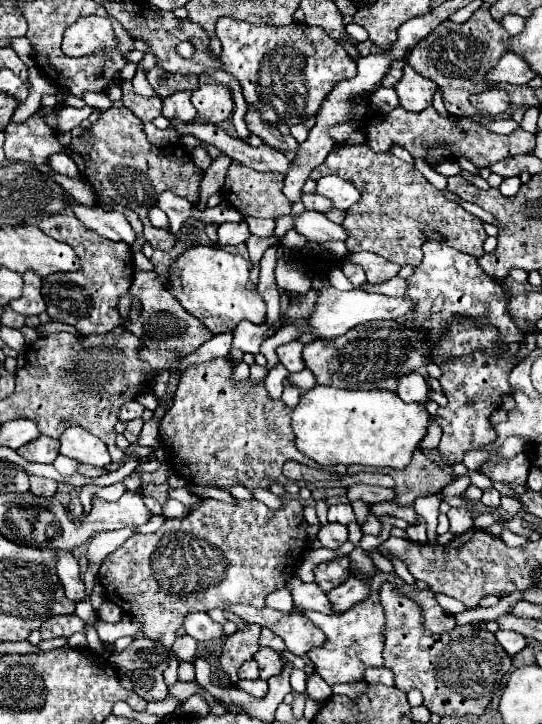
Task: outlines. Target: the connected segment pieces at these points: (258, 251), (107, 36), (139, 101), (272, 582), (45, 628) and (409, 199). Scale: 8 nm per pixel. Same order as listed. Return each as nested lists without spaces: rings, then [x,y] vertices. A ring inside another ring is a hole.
[[[250,234],[250,238],[246,240],[248,252],[250,252],[250,262],[256,264],[262,258],[262,254],[274,244],[274,240],[278,240],[274,234],[272,236],[256,236],[256,234]]]
[[[100,16],[80,18],[64,32],[62,40],[62,52],[72,58],[114,50],[118,46],[120,42],[112,30],[110,20]]]
[[[124,82],[122,84],[122,102],[128,110],[132,110],[136,114],[136,118],[140,118],[142,122],[152,122],[154,118],[158,118],[162,114],[162,98],[158,96],[138,96],[132,88],[132,82]]]
[[[284,498],[282,500],[282,508],[278,510],[272,510],[268,508],[266,504],[258,502],[258,500],[234,500],[234,502],[220,502],[220,500],[202,500],[200,506],[196,510],[190,510],[188,516],[184,518],[172,518],[172,520],[166,520],[160,530],[156,530],[154,534],[134,534],[130,536],[116,552],[112,552],[100,566],[100,578],[102,578],[102,586],[106,590],[106,598],[112,600],[114,604],[118,604],[124,612],[132,614],[134,618],[138,618],[142,622],[142,632],[144,636],[164,644],[166,648],[170,648],[176,640],[176,628],[182,626],[182,620],[188,612],[208,612],[212,608],[224,608],[224,604],[252,604],[256,608],[262,608],[264,606],[264,598],[274,592],[274,590],[280,590],[284,588],[284,584],[294,576],[294,566],[300,562],[302,558],[302,548],[306,548],[306,542],[308,542],[308,534],[306,534],[306,528],[308,528],[308,522],[304,520],[304,506],[298,498]]]
[[[72,614],[72,616],[54,616],[52,620],[46,620],[40,626],[42,640],[50,640],[50,638],[58,638],[58,636],[70,638],[76,632],[84,632],[84,622],[76,614]]]
[[[336,144],[326,160],[316,166],[310,174],[312,180],[318,180],[326,174],[336,174],[344,180],[352,180],[362,194],[362,206],[352,206],[344,218],[344,228],[348,232],[346,248],[350,252],[372,250],[396,264],[420,264],[420,246],[424,244],[424,226],[434,224],[438,232],[446,238],[450,246],[460,252],[482,256],[486,230],[484,222],[474,214],[466,212],[456,202],[450,202],[442,196],[438,188],[434,188],[420,170],[412,164],[402,162],[390,152],[376,154],[366,144]]]

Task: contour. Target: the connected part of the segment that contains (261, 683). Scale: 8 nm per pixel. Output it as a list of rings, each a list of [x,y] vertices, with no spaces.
[[[240,680],[238,682],[238,688],[246,690],[248,694],[252,694],[256,698],[260,698],[260,696],[264,696],[264,692],[268,692],[266,680]]]

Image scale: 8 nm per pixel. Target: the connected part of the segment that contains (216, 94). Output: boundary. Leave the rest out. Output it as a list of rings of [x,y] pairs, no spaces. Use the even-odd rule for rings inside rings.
[[[210,82],[202,84],[192,92],[192,104],[196,106],[198,114],[212,124],[226,120],[232,112],[232,94],[230,88]]]

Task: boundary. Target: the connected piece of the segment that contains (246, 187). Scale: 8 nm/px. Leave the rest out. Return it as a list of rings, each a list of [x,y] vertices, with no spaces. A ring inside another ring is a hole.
[[[232,162],[230,170],[228,170],[228,178],[226,184],[222,188],[222,198],[232,204],[240,214],[244,214],[244,218],[248,216],[256,216],[256,218],[278,218],[282,214],[290,214],[292,204],[288,204],[288,198],[282,194],[282,176],[274,176],[274,174],[260,174],[240,162]]]

